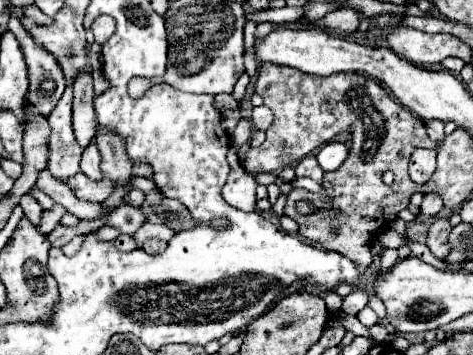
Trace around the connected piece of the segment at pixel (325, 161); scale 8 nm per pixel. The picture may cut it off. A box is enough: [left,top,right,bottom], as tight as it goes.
[317,142,349,172]

